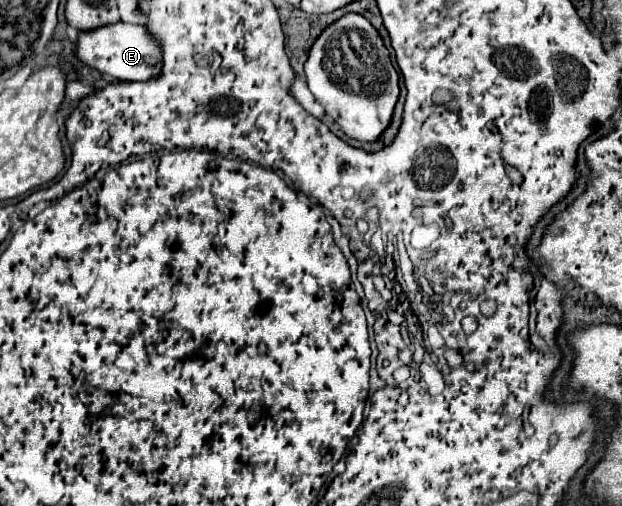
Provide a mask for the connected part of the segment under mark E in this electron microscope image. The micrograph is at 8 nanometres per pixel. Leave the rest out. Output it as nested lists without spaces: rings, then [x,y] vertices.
[[[124,21],[102,25],[90,31],[80,31],[76,37],[76,57],[84,65],[124,81],[148,81],[150,75],[160,73],[160,65],[162,65],[160,49],[156,41],[150,37],[150,33],[146,33],[146,29],[140,25],[132,25]]]

